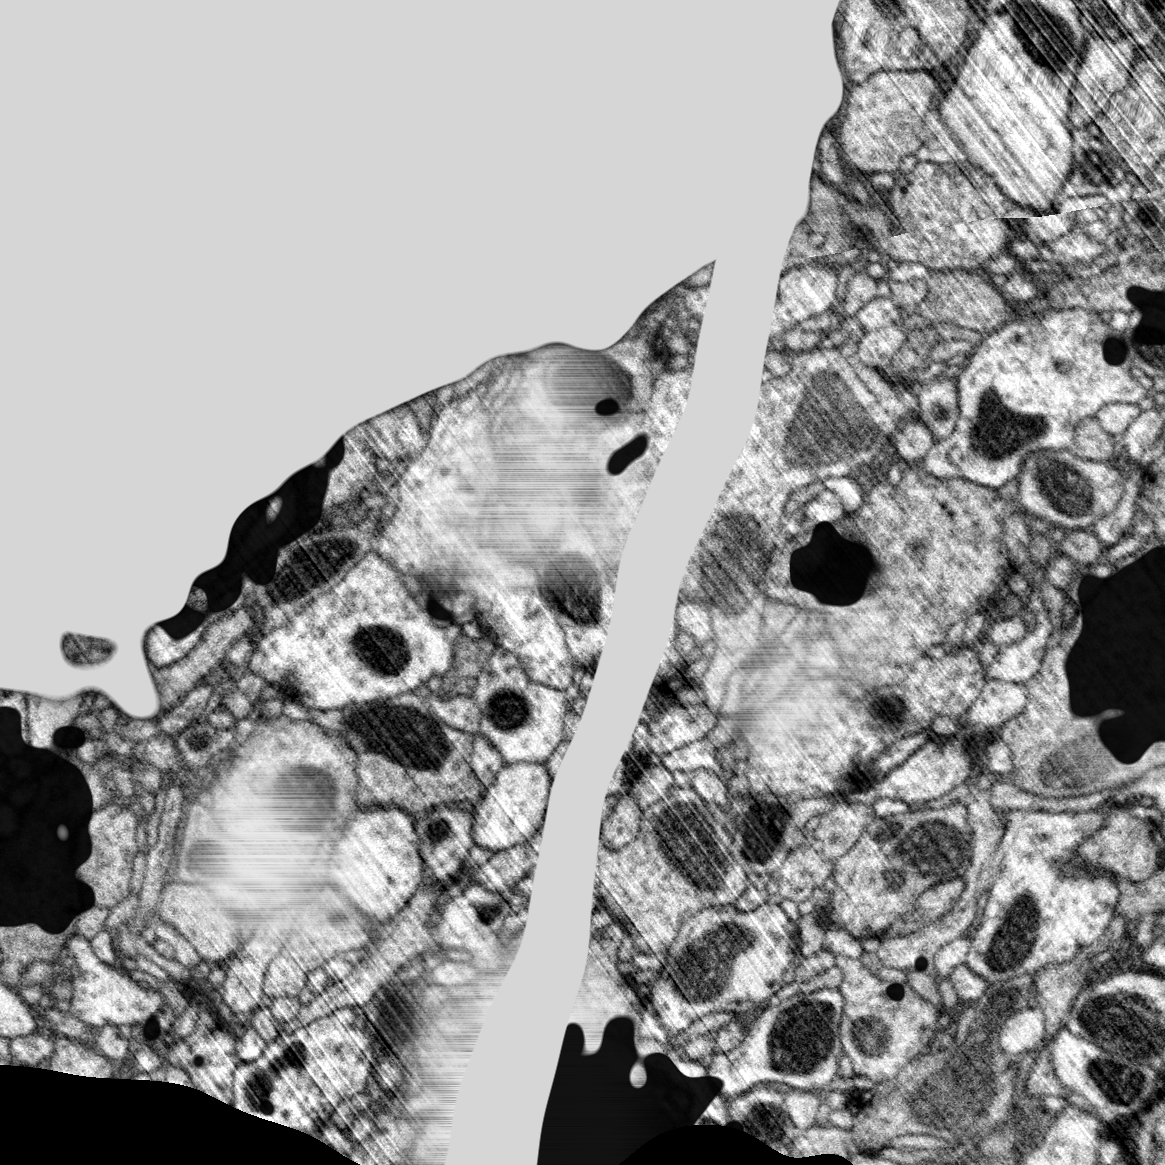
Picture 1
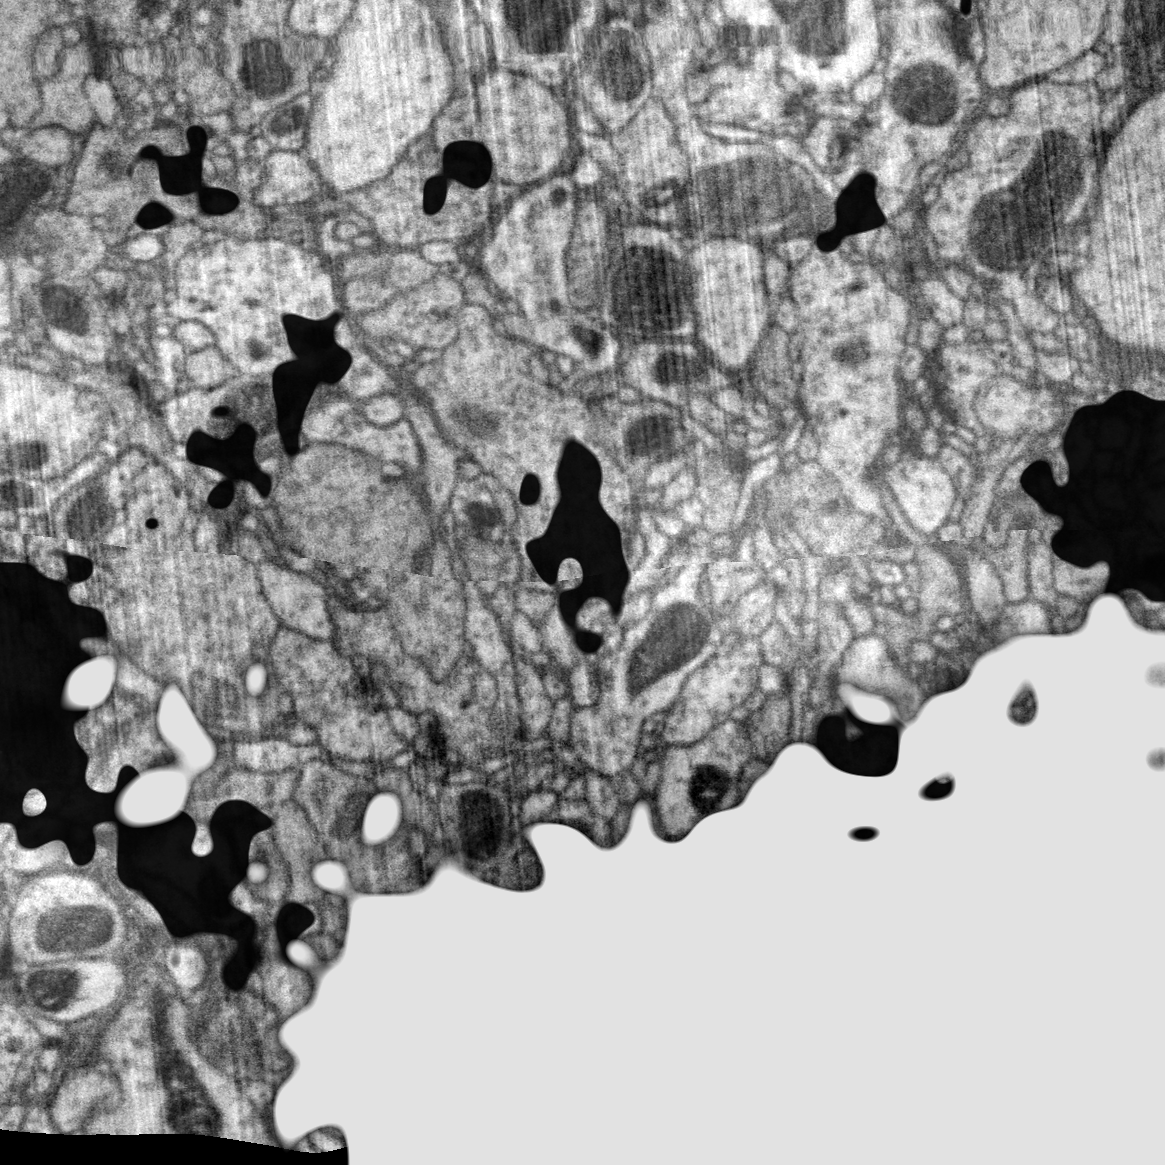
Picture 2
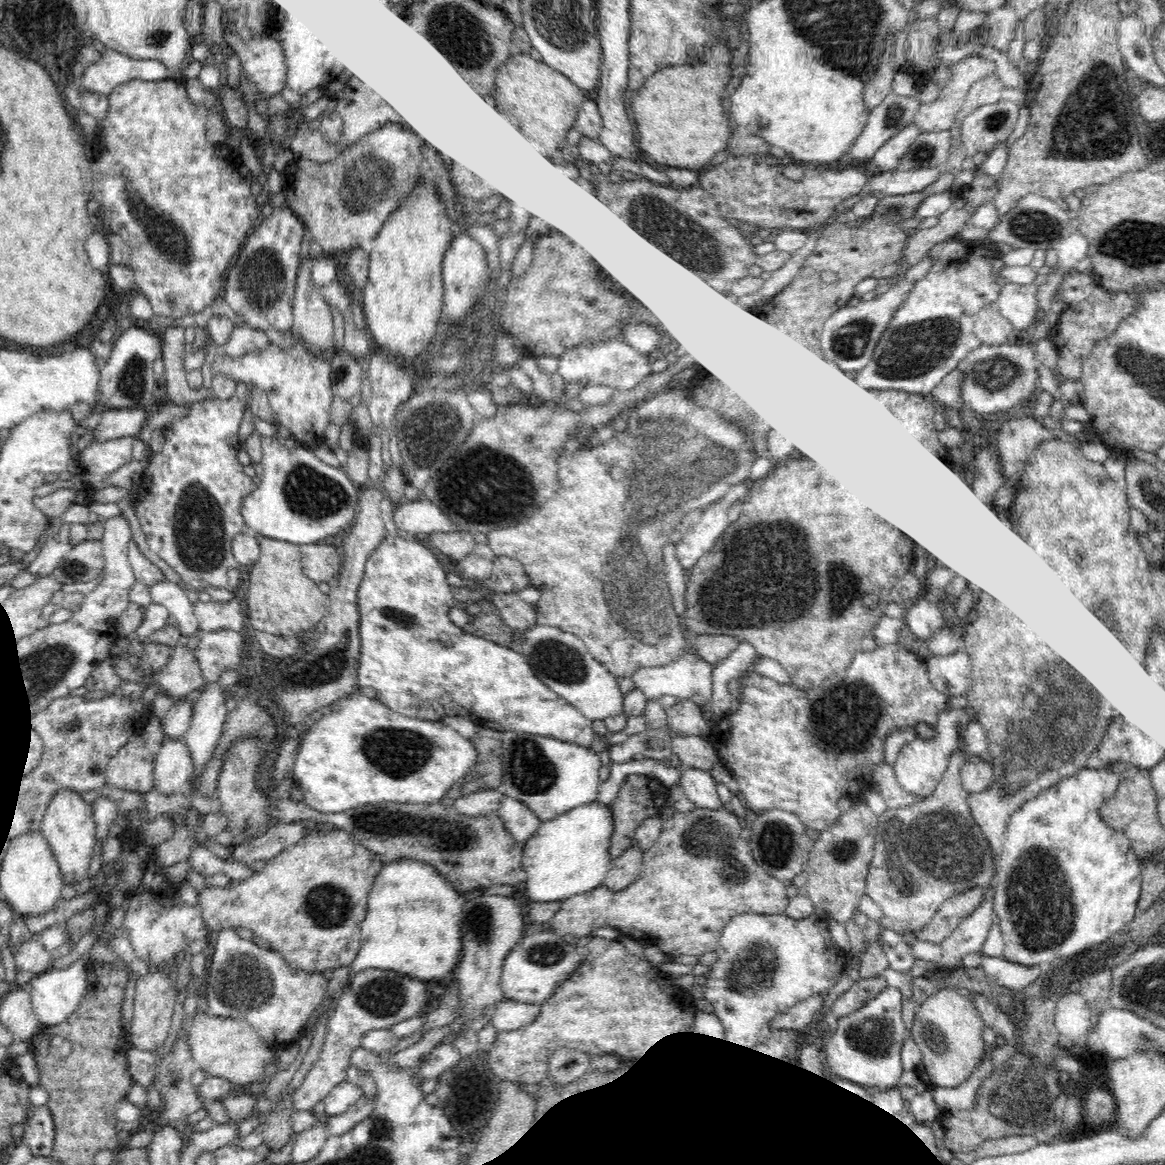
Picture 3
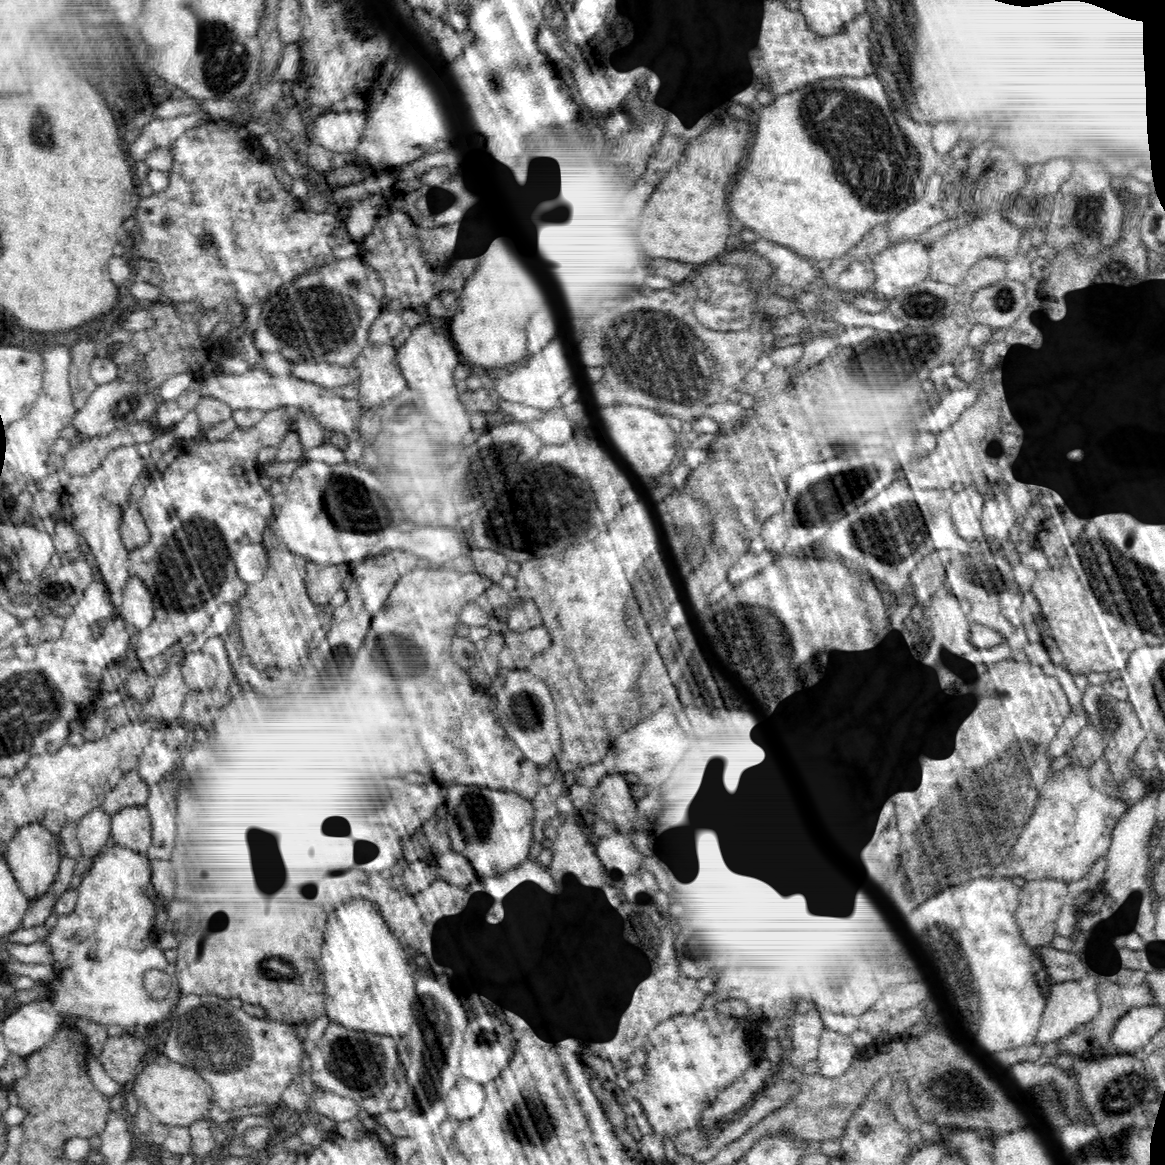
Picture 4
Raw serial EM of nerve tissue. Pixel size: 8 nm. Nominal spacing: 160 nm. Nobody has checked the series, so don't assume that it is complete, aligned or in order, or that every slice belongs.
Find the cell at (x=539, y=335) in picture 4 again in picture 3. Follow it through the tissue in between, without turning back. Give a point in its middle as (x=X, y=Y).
(x=463, y=277)

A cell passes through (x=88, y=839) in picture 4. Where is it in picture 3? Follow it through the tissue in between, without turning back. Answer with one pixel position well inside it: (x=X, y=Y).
(x=131, y=768)

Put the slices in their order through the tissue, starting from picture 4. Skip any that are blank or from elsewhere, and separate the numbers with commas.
4, 3, 1, 2

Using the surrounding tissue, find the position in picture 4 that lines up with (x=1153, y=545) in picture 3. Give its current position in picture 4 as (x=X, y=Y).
(x=1083, y=733)

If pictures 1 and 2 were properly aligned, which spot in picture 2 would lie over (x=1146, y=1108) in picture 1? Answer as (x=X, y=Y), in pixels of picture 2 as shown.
(x=35, y=1011)

